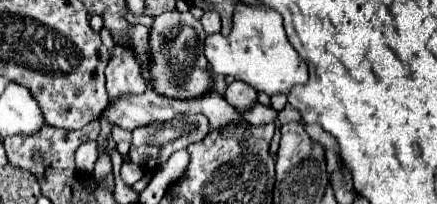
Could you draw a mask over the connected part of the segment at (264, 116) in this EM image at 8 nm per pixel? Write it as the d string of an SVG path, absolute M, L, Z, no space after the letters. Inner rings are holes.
M255 104L255 108L251 108L251 112L239 112L243 116L243 120L247 120L249 124L255 124L255 126L263 126L267 122L273 122L277 120L277 112L273 108L267 108L263 104Z

